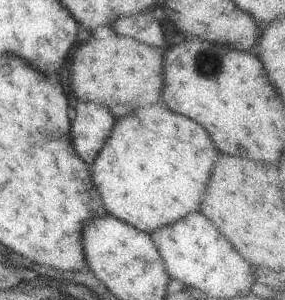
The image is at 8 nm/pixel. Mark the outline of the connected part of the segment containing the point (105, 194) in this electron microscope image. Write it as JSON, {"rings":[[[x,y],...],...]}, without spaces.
{"rings":[[[158,103],[133,108],[133,112],[126,116],[116,117],[111,134],[100,148],[90,170],[107,213],[137,227],[138,230],[152,233],[159,227],[182,219],[184,215],[188,215],[188,211],[198,209],[202,191],[206,191],[208,187],[216,157],[218,151],[204,127],[184,115],[174,113],[164,103]]]}

